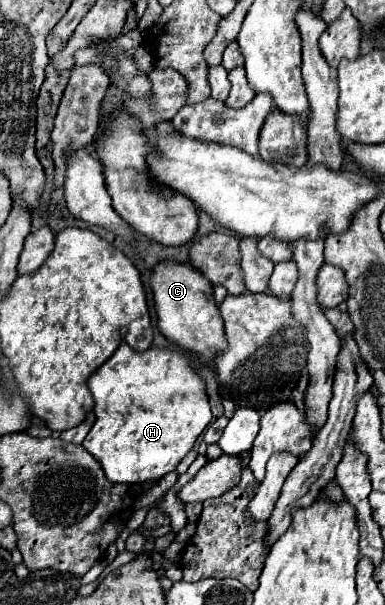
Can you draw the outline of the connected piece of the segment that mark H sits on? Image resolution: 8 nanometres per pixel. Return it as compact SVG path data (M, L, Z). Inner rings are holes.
M121 343L111 359L89 377L89 389L95 399L95 423L83 441L83 447L97 457L105 477L113 483L157 481L177 469L181 459L193 449L197 437L211 423L211 409L205 393L205 381L191 367L189 357L179 349L149 347L145 353L133 351Z

